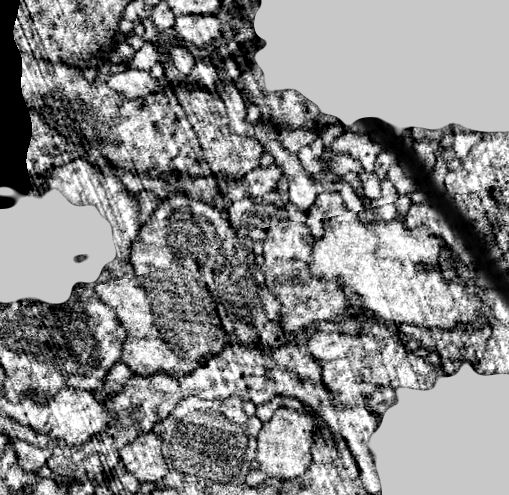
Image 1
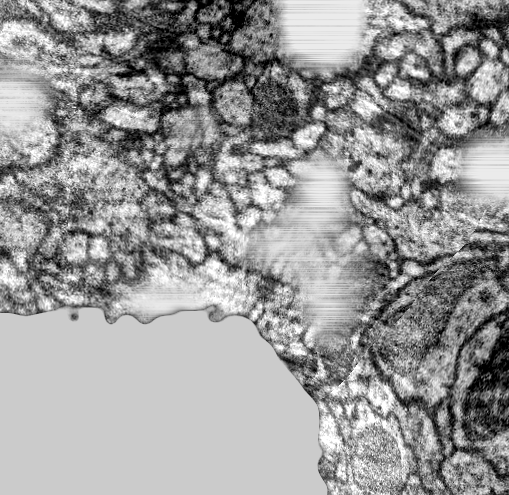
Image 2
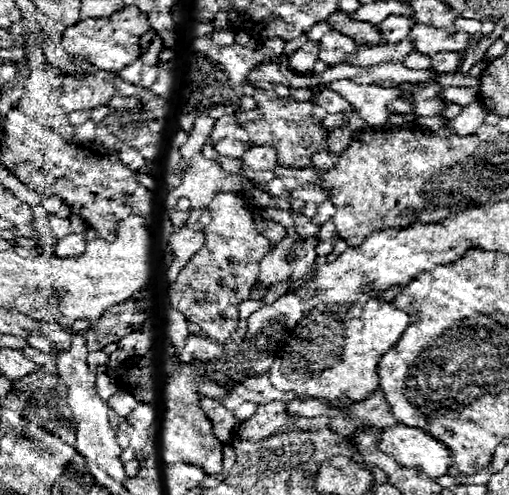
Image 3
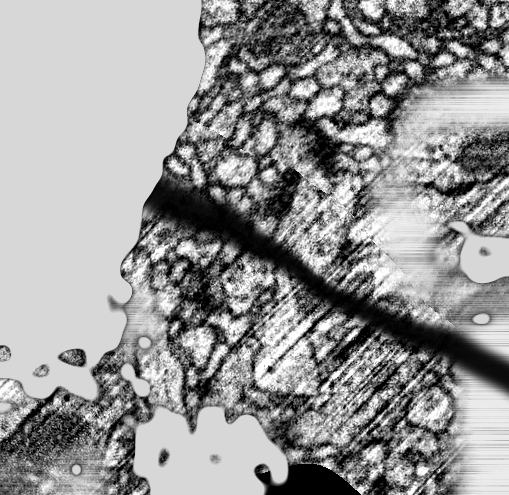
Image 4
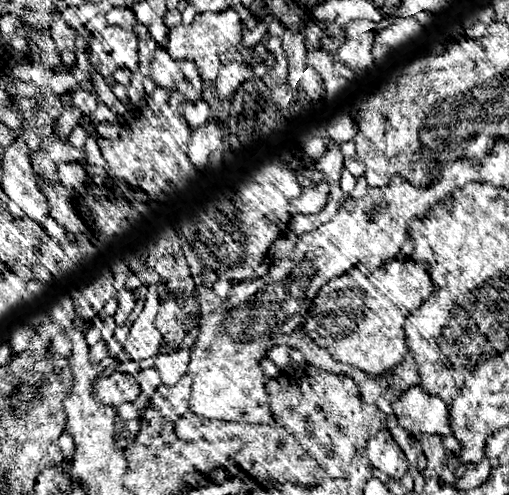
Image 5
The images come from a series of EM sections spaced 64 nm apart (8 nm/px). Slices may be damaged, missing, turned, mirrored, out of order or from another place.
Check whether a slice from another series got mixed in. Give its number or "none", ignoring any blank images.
none

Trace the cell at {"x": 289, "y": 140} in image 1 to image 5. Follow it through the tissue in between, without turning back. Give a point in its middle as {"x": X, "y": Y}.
{"x": 409, "y": 120}

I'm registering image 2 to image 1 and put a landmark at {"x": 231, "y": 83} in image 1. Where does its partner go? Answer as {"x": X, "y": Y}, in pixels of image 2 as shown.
{"x": 423, "y": 172}

